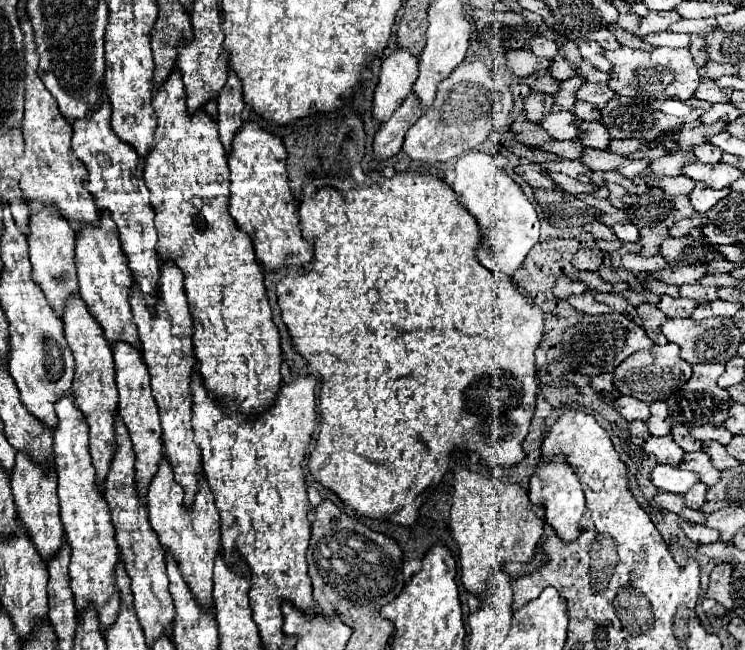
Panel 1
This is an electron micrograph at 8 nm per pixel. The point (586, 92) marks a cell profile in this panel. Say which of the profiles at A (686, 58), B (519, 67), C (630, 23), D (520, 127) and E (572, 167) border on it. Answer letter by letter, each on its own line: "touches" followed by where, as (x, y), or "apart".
A: touches (612, 89)
B: apart
C: apart
D: apart
E: apart

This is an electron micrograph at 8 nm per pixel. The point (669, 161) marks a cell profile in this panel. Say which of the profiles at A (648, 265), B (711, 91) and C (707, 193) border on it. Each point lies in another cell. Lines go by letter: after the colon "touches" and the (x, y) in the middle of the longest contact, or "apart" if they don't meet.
A: apart
B: apart
C: apart

